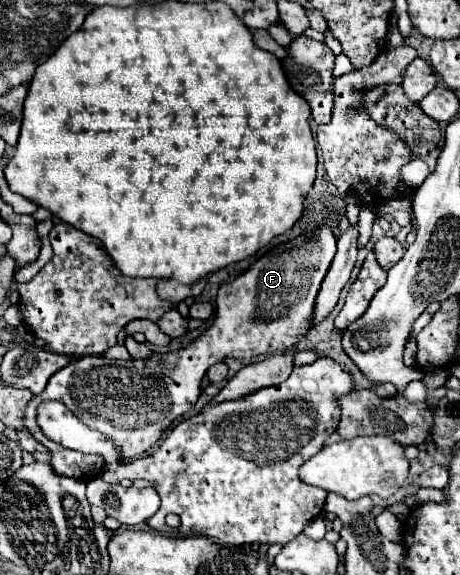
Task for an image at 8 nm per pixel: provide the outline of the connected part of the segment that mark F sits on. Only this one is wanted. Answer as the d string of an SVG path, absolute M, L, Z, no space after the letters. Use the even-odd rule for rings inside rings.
M324 227L314 229L312 233L300 233L296 239L272 247L242 275L230 281L230 289L222 287L218 291L218 297L224 299L218 299L216 303L216 319L202 335L202 339L196 339L190 345L190 349L132 361L110 361L100 355L86 355L56 371L54 377L50 377L46 389L32 397L24 411L24 423L30 435L48 447L52 453L50 465L54 465L56 473L64 473L66 477L76 479L94 479L102 475L104 459L76 453L56 445L54 441L48 441L36 425L36 407L42 401L62 401L84 425L92 425L92 429L112 439L124 461L132 461L144 455L158 443L162 433L176 417L188 413L194 407L206 369L222 361L222 357L254 359L270 351L282 353L300 341L300 337L310 327L314 299L324 275L330 269L334 253L336 235L332 229Z

